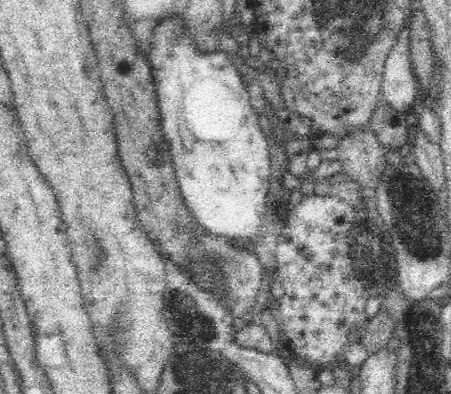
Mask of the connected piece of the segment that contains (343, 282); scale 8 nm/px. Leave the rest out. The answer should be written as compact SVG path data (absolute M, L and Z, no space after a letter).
M313 194L302 198L297 207L293 211L293 215L286 225L283 225L280 229L280 233L277 235L276 240L276 269L277 278L280 280L280 283L283 287L283 296L280 298L280 306L278 306L278 315L281 325L283 326L284 337L290 343L291 348L293 349L294 355L298 355L303 360L308 360L310 364L314 362L331 362L335 364L336 360L341 360L343 358L342 347L345 344L349 344L346 339L348 329L353 325L364 325L364 328L367 325L365 317L365 302L370 298L368 290L364 287L364 283L360 280L357 280L354 276L354 266L351 259L351 256L347 252L347 231L351 222L356 219L358 216L355 212L355 209L350 207L346 201L338 199L338 197L330 196L314 196Z

